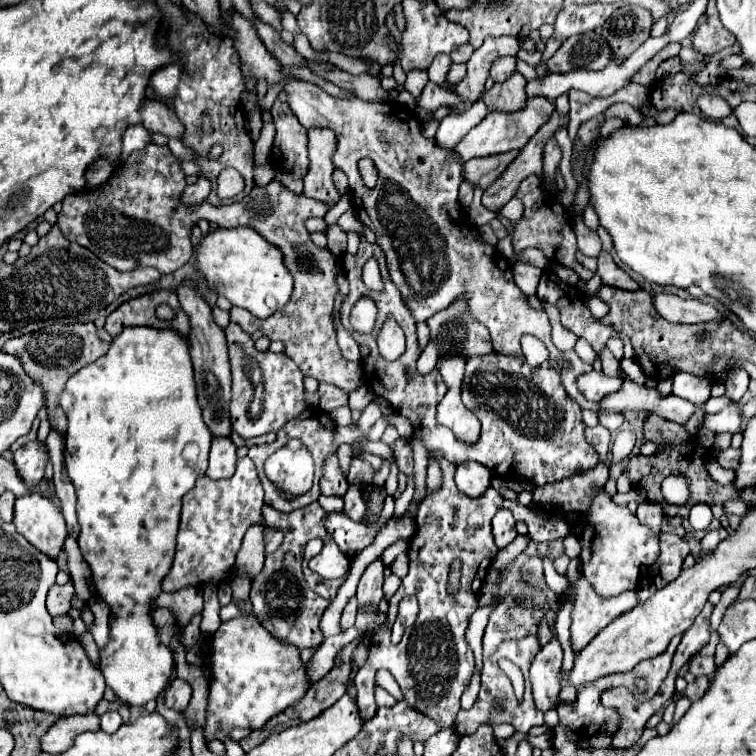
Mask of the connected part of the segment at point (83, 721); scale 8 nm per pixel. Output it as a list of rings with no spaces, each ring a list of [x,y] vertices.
[[[74,715],[68,719],[58,719],[40,739],[40,749],[50,755],[58,755],[72,747],[76,735],[100,729],[100,717],[94,715]]]

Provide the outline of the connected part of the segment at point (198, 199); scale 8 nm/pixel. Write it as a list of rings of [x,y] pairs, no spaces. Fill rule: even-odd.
[[[198,177],[198,181],[194,185],[188,185],[184,189],[184,203],[192,205],[192,203],[202,203],[210,193],[210,181],[206,177]]]

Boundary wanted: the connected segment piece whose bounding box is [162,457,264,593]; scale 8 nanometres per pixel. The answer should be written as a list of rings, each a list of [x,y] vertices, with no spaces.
[[[248,457],[238,459],[236,473],[230,479],[212,481],[202,477],[196,487],[184,495],[182,501],[182,521],[178,531],[176,557],[168,577],[162,583],[166,593],[178,591],[186,585],[204,585],[206,581],[218,581],[224,571],[230,571],[236,553],[242,545],[242,537],[252,523],[262,523],[262,501],[264,491],[256,473],[254,463]]]

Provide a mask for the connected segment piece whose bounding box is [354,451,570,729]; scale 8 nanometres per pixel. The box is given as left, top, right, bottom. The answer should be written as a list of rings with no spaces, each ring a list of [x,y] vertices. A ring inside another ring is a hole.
[[[430,451],[428,455],[440,463],[442,485],[438,491],[432,491],[418,507],[416,533],[410,539],[408,549],[410,573],[402,579],[402,585],[396,591],[394,599],[390,599],[390,603],[394,605],[396,601],[400,601],[400,595],[416,595],[420,597],[422,615],[416,619],[416,625],[412,625],[412,635],[406,635],[404,641],[400,641],[398,645],[390,643],[390,629],[380,629],[372,637],[368,659],[364,667],[356,673],[354,681],[357,688],[357,705],[364,722],[372,719],[378,709],[374,698],[375,673],[380,669],[388,669],[396,683],[400,687],[404,685],[404,699],[412,707],[440,723],[442,729],[448,729],[454,725],[456,713],[460,711],[460,697],[474,673],[474,655],[466,643],[464,633],[472,613],[478,609],[478,591],[482,587],[484,571],[490,569],[490,563],[496,555],[496,545],[490,527],[494,513],[502,507],[508,507],[516,522],[525,522],[529,537],[536,543],[562,539],[570,533],[570,527],[566,521],[560,519],[542,519],[533,515],[530,518],[527,516],[531,513],[528,512],[531,511],[528,507],[517,501],[504,499],[492,487],[480,499],[466,497],[458,491],[454,483],[456,467],[448,463],[448,459],[440,455],[440,451]],[[456,559],[460,561],[462,577],[460,587],[450,593],[448,571]]]

